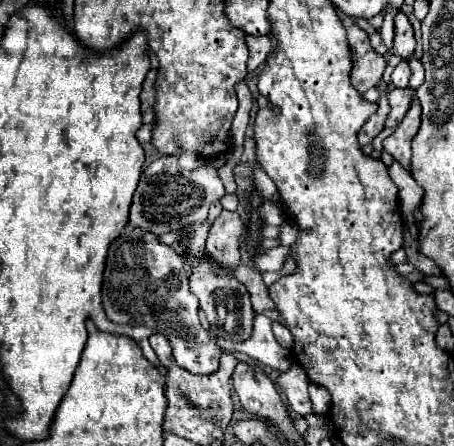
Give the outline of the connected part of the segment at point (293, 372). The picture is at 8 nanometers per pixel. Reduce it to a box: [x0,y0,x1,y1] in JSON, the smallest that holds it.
[277,366,311,416]

